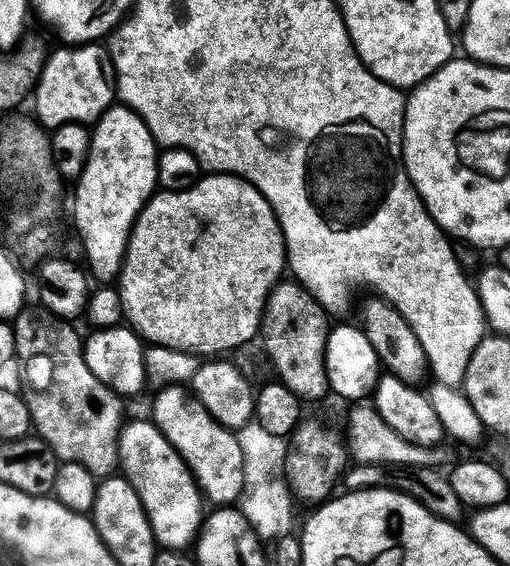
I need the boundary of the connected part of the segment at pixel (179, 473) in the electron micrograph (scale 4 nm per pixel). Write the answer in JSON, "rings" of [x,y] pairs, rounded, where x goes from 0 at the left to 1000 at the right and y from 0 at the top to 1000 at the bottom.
{"rings":[[[294,742],[265,744],[247,753],[233,767],[233,822],[239,841],[269,867],[276,889],[288,905],[288,915],[296,926],[296,936],[306,958],[327,970],[367,970],[384,961],[392,936],[402,922],[402,880],[384,852],[382,841],[375,837],[367,820],[355,811],[355,804],[339,788],[327,781],[324,769]]]}

